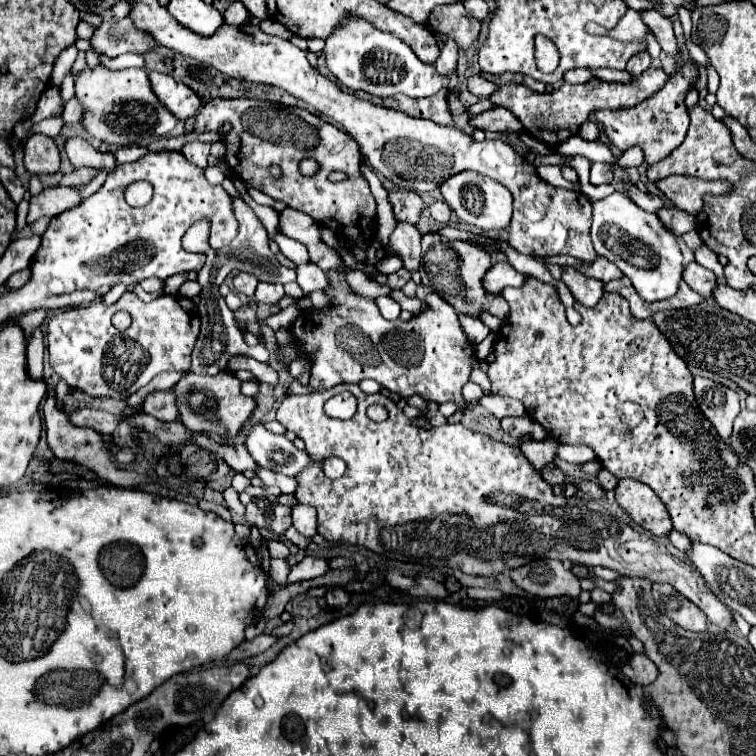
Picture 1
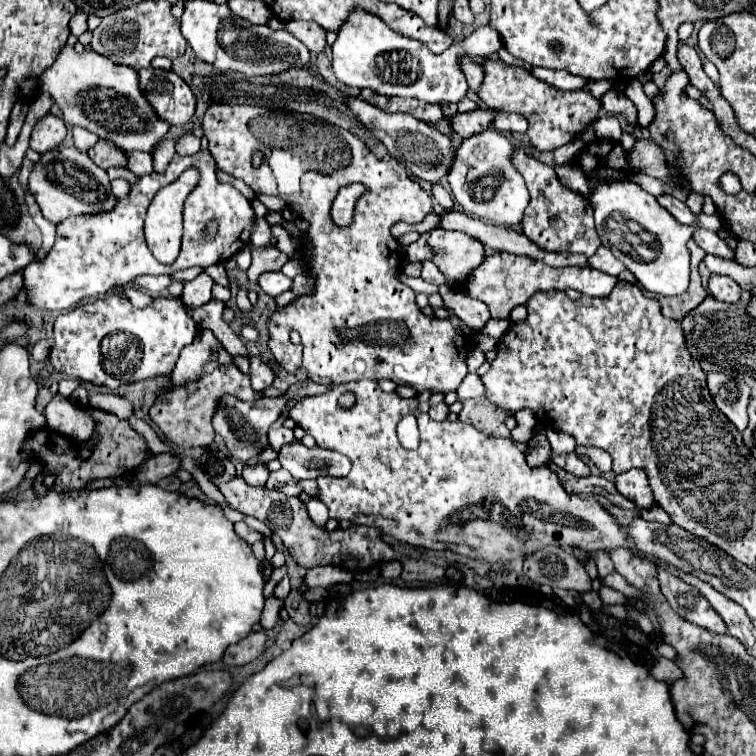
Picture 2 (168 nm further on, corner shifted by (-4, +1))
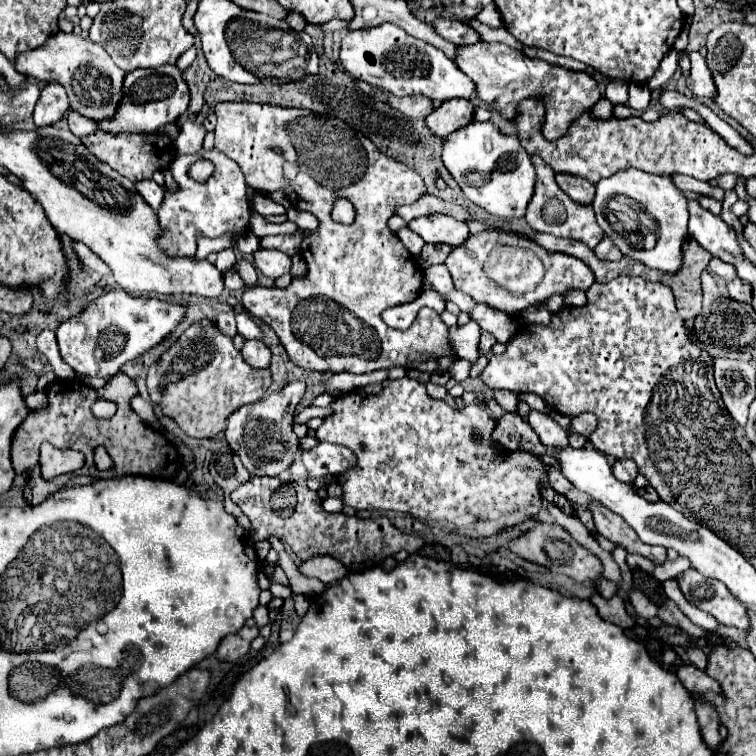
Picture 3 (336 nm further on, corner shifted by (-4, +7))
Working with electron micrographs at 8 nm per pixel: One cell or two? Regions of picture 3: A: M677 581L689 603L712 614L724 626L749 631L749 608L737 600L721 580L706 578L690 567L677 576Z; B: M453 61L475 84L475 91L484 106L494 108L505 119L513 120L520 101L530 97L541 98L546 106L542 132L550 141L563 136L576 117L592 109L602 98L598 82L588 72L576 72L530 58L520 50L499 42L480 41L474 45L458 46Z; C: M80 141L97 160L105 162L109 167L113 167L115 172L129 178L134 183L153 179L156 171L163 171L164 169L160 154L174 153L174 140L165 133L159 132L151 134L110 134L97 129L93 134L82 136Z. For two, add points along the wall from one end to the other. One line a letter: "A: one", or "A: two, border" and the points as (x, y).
A: one
B: one
C: one

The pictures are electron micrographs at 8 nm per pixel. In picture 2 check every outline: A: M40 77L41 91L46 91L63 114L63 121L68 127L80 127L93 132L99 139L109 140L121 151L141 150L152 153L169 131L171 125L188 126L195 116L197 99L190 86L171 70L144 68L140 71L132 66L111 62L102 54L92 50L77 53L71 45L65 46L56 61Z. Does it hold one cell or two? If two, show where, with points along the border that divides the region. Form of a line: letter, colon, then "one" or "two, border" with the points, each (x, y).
A: two, border (138, 71), (139, 87), (145, 97), (152, 108), (171, 124)

